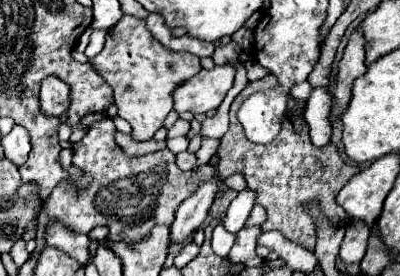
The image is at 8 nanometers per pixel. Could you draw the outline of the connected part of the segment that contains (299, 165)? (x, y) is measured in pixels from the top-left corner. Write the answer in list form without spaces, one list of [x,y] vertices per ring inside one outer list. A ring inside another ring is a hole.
[[[273,74],[257,80],[257,82],[249,82],[243,92],[233,100],[231,104],[231,126],[229,132],[221,138],[221,146],[219,146],[219,156],[221,162],[217,166],[217,172],[221,176],[227,174],[243,174],[247,180],[247,186],[257,190],[257,204],[261,204],[267,210],[267,220],[261,226],[263,232],[267,230],[279,230],[283,232],[285,238],[289,238],[291,242],[303,246],[309,252],[315,252],[315,242],[317,242],[317,224],[315,218],[311,216],[311,212],[307,210],[309,202],[319,202],[319,210],[321,214],[335,226],[349,226],[355,224],[355,220],[337,204],[337,194],[339,190],[345,186],[345,182],[355,176],[359,172],[357,166],[351,166],[347,162],[343,162],[343,158],[337,152],[337,146],[333,142],[317,148],[311,144],[309,138],[309,126],[305,122],[305,108],[307,102],[299,102],[291,96],[291,108],[289,108],[289,116],[283,118],[283,128],[277,134],[277,138],[269,144],[253,144],[245,132],[241,122],[237,120],[237,110],[241,108],[241,104],[259,90],[269,90],[277,86],[277,78]]]

